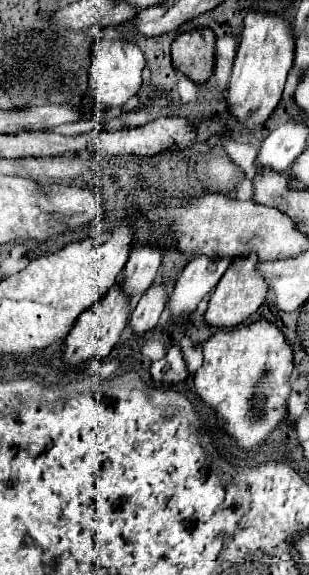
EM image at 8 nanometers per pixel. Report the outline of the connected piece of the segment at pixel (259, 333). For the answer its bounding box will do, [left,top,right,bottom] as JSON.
[195,320,293,448]

